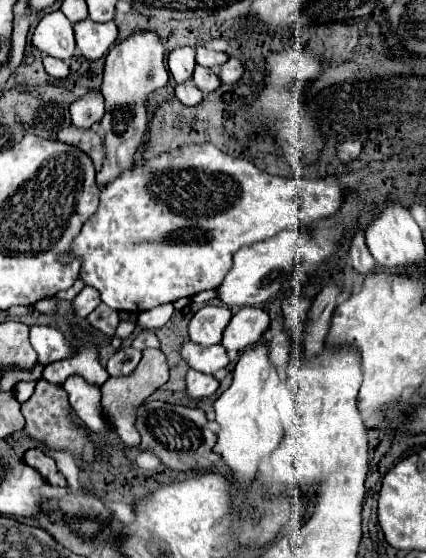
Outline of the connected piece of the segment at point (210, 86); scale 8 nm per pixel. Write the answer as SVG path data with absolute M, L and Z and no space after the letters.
M197 66L197 68L195 68L193 82L195 82L195 86L197 86L203 94L215 92L215 90L221 86L219 76L217 76L211 68L203 68L203 66Z

